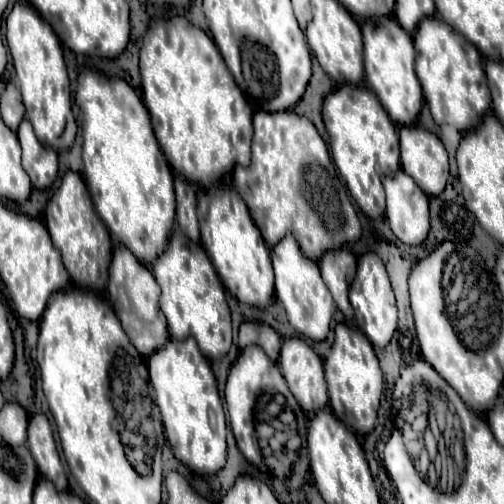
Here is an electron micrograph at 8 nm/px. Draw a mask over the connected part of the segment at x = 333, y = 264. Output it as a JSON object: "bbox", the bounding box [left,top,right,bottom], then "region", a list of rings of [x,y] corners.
{"bbox":[320,248,356,320],"region":[[[346,248],[338,252],[326,252],[326,256],[322,256],[320,260],[320,272],[338,310],[344,314],[346,320],[352,320],[354,310],[350,308],[348,300],[348,286],[356,272],[356,258]]]}

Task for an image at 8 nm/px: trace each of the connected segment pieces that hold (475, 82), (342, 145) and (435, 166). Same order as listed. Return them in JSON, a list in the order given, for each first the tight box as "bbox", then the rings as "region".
[{"bbox":[412,18,490,132],"region":[[[426,18],[412,34],[416,62],[414,70],[424,90],[424,100],[436,124],[450,124],[460,132],[474,130],[482,116],[490,110],[490,92],[486,88],[486,74],[478,50],[462,40],[448,24],[438,18]]]},{"bbox":[324,84,400,218],"region":[[[350,84],[340,86],[324,98],[324,124],[330,136],[330,156],[346,180],[352,198],[368,218],[382,218],[386,212],[382,178],[394,176],[400,168],[396,126],[390,124],[390,118],[368,88]]]},{"bbox":[400,126,448,196],"region":[[[410,126],[400,128],[402,170],[428,194],[440,196],[448,182],[448,152],[432,132]]]}]

